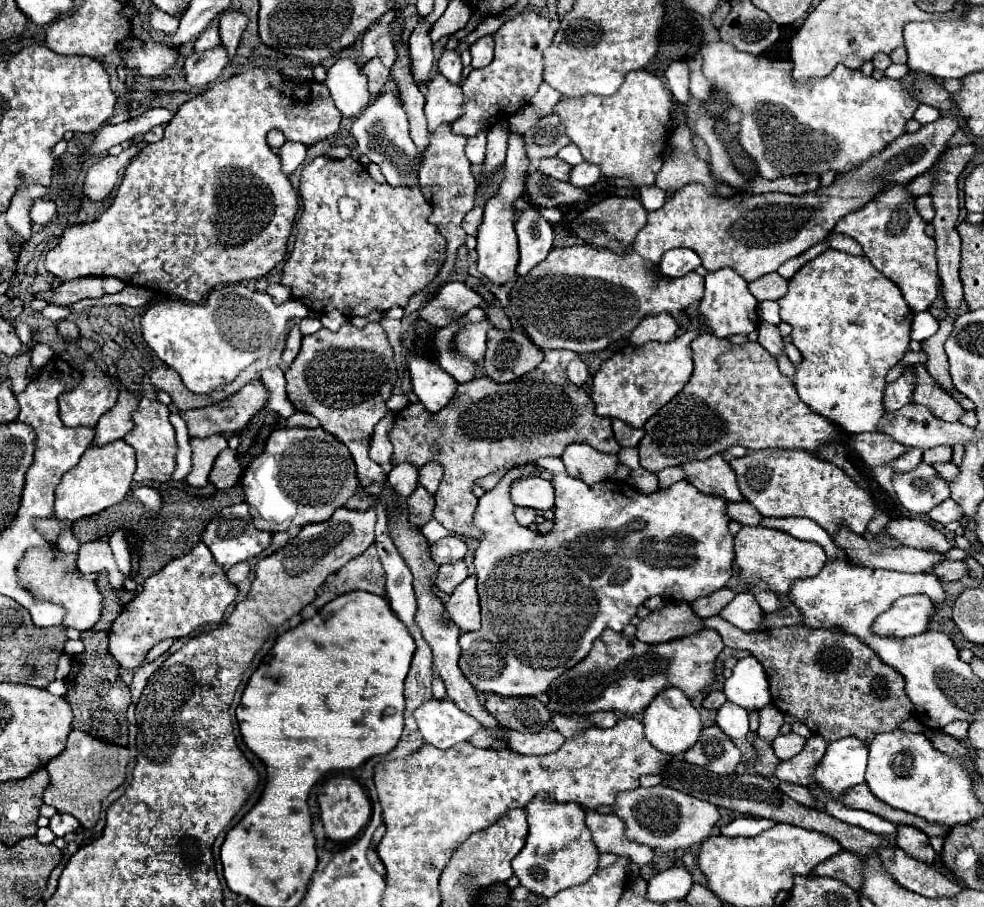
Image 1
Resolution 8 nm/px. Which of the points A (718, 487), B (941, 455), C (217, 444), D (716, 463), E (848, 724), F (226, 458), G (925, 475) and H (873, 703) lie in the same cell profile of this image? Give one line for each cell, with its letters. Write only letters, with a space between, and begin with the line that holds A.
A D
B
C
E H
F
G

